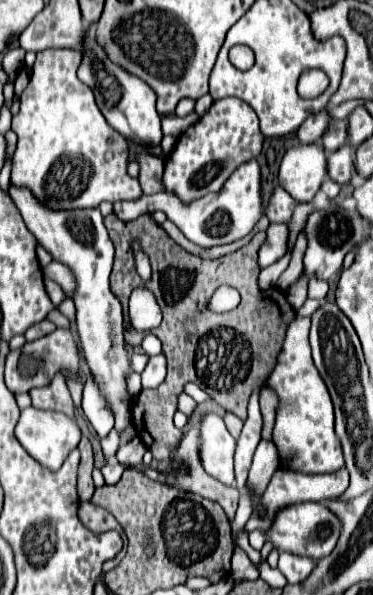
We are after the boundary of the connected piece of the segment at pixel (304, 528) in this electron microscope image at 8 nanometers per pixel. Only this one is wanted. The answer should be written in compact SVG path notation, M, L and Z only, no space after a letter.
M302 502L302 504L292 504L286 508L280 508L280 512L274 514L268 532L254 530L248 534L250 546L256 550L260 550L264 546L264 542L270 540L278 552L310 556L312 560L328 556L334 550L338 536L340 536L340 520L320 502Z

